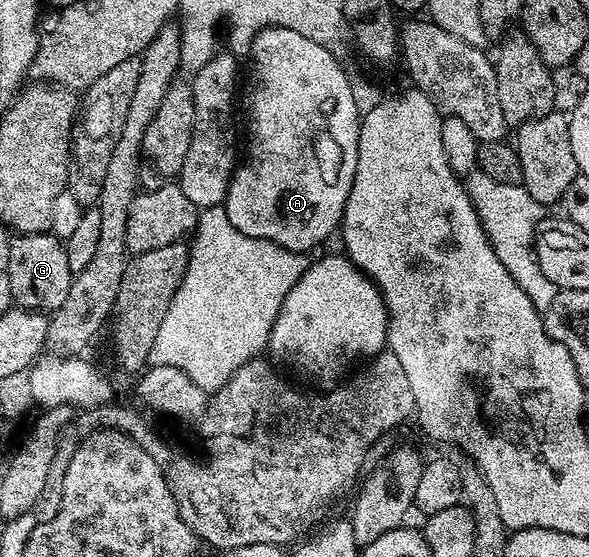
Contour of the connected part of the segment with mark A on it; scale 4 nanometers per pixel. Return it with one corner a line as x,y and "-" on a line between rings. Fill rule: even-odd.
273,27
262,29
250,42
249,52
254,53
254,90
250,93
250,154
246,162
239,164
230,181
230,189
226,193
224,208
226,214
232,219
232,225
244,231
244,235
252,235
260,239
268,239
280,247
290,249
294,253
309,254
330,232
339,228
342,213
346,210
346,200
352,191
352,183
356,175
358,162
358,127
360,114
354,102
354,86
351,78
346,78
341,65
334,59
327,46
316,43
312,39
304,39
300,31
275,29

